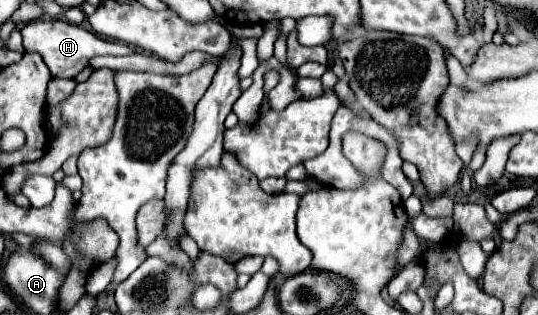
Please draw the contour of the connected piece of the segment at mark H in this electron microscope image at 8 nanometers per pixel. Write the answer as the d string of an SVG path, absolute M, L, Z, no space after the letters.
M38 19L38 21L26 23L20 27L20 33L24 37L24 49L42 55L52 77L76 77L88 65L88 61L96 55L130 55L130 53L134 53L134 49L124 43L100 39L80 25L72 25L72 23L60 21L60 19Z

